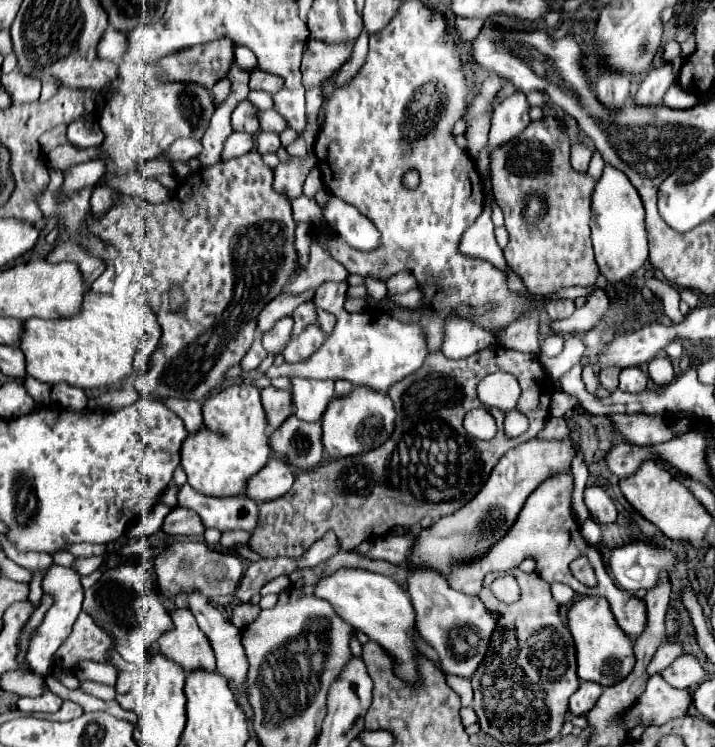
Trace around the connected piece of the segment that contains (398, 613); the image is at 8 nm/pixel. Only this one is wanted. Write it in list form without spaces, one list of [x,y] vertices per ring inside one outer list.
[[[340,568],[316,582],[314,596],[330,602],[338,616],[342,616],[342,620],[346,620],[354,628],[360,628],[372,640],[382,644],[382,648],[386,648],[394,656],[398,676],[402,676],[406,682],[418,680],[418,674],[414,670],[414,656],[418,654],[418,650],[412,642],[416,638],[414,608],[408,592],[402,586],[378,572],[364,568]]]

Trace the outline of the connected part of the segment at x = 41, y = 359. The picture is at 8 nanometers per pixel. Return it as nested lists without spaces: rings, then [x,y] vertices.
[[[84,292],[78,316],[62,320],[30,318],[24,322],[18,346],[26,356],[26,374],[46,384],[68,382],[78,388],[100,388],[120,382],[124,376],[148,370],[152,352],[160,340],[160,326],[148,306],[126,304],[112,294]]]

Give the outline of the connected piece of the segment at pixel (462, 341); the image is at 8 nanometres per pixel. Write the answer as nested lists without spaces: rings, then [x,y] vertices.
[[[448,314],[444,318],[442,352],[448,358],[464,358],[468,354],[474,354],[474,352],[494,346],[494,344],[496,344],[494,334],[480,328],[472,320],[462,318],[458,314]]]

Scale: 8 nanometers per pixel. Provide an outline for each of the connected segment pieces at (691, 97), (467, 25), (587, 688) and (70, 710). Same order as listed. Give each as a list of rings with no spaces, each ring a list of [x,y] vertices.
[[[672,84],[664,96],[664,104],[670,108],[690,108],[696,102],[698,102],[698,96],[692,92],[686,92],[684,88],[678,88],[678,84]]]
[[[456,18],[456,20],[454,20],[454,30],[456,30],[456,34],[458,34],[462,40],[468,40],[468,42],[478,34],[480,26],[482,26],[482,20],[468,20],[468,18]]]
[[[580,682],[580,688],[572,694],[570,698],[570,714],[580,716],[580,714],[588,714],[590,708],[596,704],[596,700],[602,694],[602,686],[594,684],[594,682]]]
[[[64,700],[60,710],[54,712],[54,714],[42,714],[42,712],[36,712],[36,718],[44,718],[44,720],[56,720],[56,722],[68,722],[68,720],[74,720],[82,714],[82,708],[78,704],[74,704],[72,700]]]

